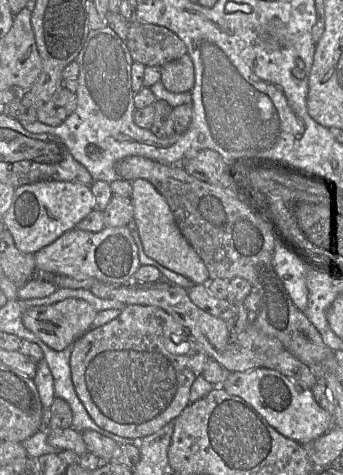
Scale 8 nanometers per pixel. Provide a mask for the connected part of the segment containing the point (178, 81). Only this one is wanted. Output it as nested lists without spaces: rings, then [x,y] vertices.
[[[188,54],[161,66],[163,86],[172,93],[191,92],[195,84],[195,69]]]

